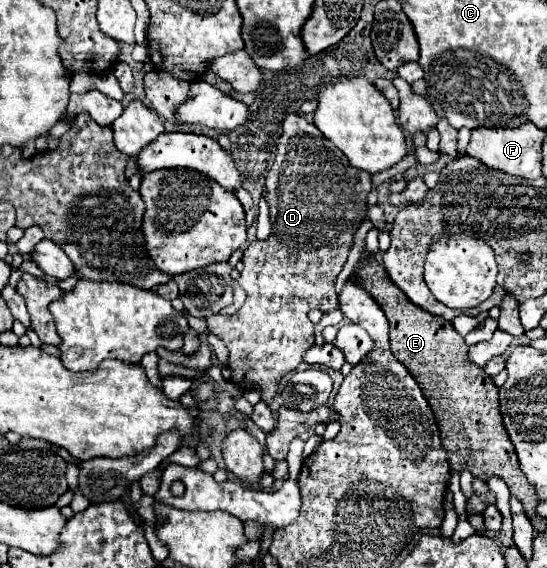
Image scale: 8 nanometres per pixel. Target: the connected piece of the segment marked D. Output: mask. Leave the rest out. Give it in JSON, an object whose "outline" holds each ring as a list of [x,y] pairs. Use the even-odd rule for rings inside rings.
{"outline":[[[289,115],[283,121],[283,135],[279,137],[275,163],[263,193],[269,203],[271,233],[265,241],[253,241],[243,253],[245,269],[237,281],[247,299],[235,315],[217,313],[207,317],[209,331],[229,349],[231,381],[243,391],[259,391],[261,401],[267,405],[271,405],[281,379],[289,371],[295,371],[303,361],[303,353],[315,345],[315,325],[309,321],[307,313],[311,309],[323,313],[337,309],[337,293],[333,285],[347,261],[353,235],[367,215],[367,195],[371,189],[371,175],[351,167],[347,157],[313,123],[307,123],[301,115]]]}

